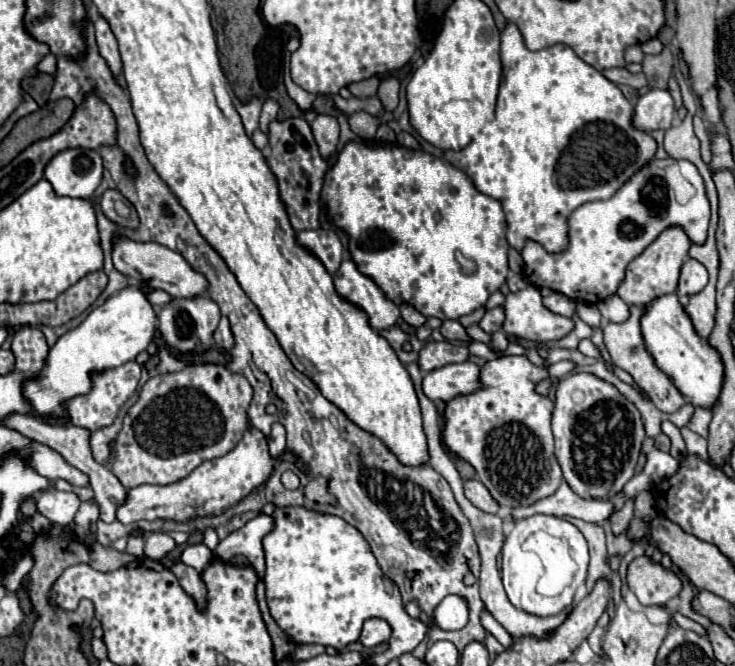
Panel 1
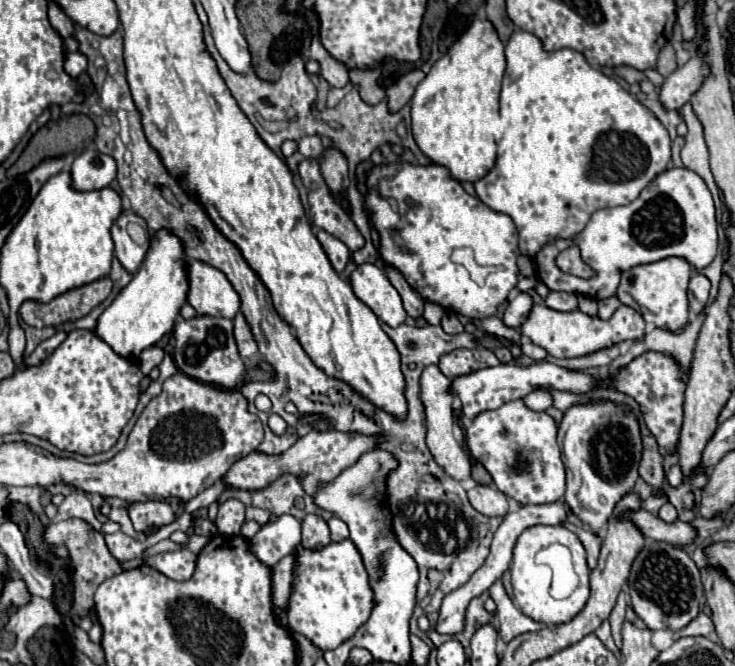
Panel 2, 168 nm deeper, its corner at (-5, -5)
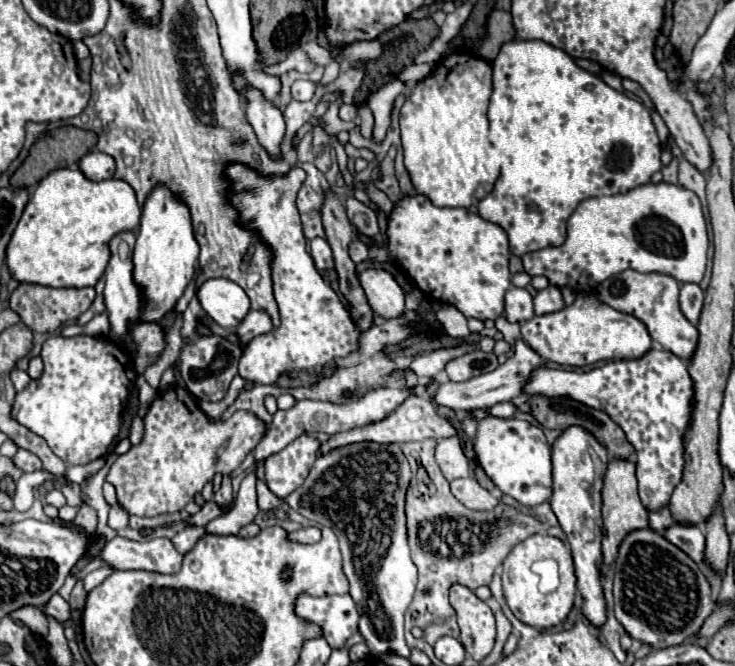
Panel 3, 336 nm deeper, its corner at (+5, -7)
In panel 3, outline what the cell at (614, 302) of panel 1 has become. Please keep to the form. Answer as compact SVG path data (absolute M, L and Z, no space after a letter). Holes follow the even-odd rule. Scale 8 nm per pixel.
M579 292L571 306L521 324L521 338L543 360L563 366L589 366L601 360L639 358L651 348L651 338L641 320L599 302L593 292Z

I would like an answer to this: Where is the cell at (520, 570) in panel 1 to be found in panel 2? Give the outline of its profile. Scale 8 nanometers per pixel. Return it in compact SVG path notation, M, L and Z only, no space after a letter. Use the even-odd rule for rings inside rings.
M533 526L527 528L517 544L515 544L515 552L513 552L513 564L511 564L511 584L513 584L513 596L515 602L521 606L523 614L527 614L529 618L533 618L535 622L543 622L543 624L563 624L569 622L575 614L579 614L579 610L583 610L587 598L589 598L589 568L587 568L587 560L585 560L585 548L581 546L579 538L569 532L565 526ZM551 544L561 544L565 548L569 548L571 556L573 556L573 566L575 572L579 576L579 586L575 588L575 592L565 598L565 600L555 600L549 594L549 574L545 572L545 568L541 568L541 564L535 562L535 556L541 548L551 546Z

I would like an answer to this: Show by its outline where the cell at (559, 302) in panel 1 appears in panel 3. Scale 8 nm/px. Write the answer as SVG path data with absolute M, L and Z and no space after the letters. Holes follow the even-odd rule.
M545 288L545 290L539 290L537 296L533 298L535 302L535 314L541 316L541 314L549 314L549 312L557 312L565 306L563 302L563 296L561 296L561 290L559 288Z

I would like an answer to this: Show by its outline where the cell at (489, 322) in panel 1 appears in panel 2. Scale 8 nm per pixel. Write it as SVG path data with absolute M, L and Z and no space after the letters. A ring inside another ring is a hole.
M519 292L519 294L511 296L511 300L505 308L505 314L503 314L503 322L511 328L519 328L527 320L531 306L533 306L533 298L527 292Z

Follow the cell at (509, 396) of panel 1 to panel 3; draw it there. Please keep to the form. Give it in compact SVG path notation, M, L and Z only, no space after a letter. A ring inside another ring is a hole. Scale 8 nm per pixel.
M485 416L477 422L473 450L485 474L503 494L515 498L519 504L529 508L551 500L553 494L551 450L539 426L533 426L527 420L517 420L517 418Z

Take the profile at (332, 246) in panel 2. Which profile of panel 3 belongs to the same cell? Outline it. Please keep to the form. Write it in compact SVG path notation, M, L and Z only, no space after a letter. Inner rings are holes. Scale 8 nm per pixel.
M313 238L309 242L309 250L311 250L311 256L315 260L315 266L317 270L329 270L335 266L335 260L333 260L333 252L331 252L331 246L327 244L327 240L323 238Z

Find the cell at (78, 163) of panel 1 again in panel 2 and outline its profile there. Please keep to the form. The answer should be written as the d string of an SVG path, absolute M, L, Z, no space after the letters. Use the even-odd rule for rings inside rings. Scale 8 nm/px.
M87 148L85 152L81 152L71 166L73 188L83 192L109 186L115 180L115 174L115 160L107 154L101 154L97 148Z

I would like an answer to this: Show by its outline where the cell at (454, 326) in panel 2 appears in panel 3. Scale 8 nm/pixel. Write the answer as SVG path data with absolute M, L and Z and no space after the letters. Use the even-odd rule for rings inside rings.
M447 306L443 310L439 310L437 314L437 322L443 326L443 330L453 336L453 338L467 338L471 332L467 328L467 318L453 306Z

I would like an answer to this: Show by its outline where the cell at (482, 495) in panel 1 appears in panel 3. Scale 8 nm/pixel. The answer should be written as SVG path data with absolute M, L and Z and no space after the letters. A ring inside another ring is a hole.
M475 478L453 480L451 482L451 492L463 506L467 506L471 510L477 510L477 512L489 512L499 504L499 500L493 498L485 488L481 488Z

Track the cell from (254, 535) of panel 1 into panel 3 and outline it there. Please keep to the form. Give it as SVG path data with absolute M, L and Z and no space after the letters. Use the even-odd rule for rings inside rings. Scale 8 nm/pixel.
M311 526L311 528L299 528L295 532L289 532L287 534L287 540L293 540L293 542L301 542L301 544L313 544L321 538L321 530L317 526Z

